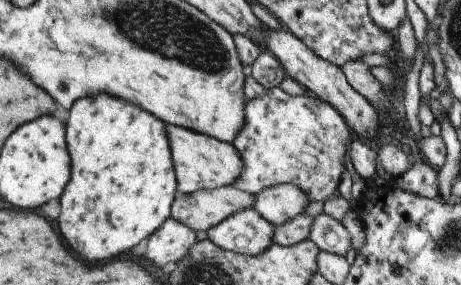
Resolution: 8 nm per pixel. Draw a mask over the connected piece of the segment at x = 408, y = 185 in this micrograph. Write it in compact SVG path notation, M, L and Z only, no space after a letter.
M426 160L415 161L406 173L394 177L391 185L422 197L435 199L439 196L437 172L438 170L430 167Z

